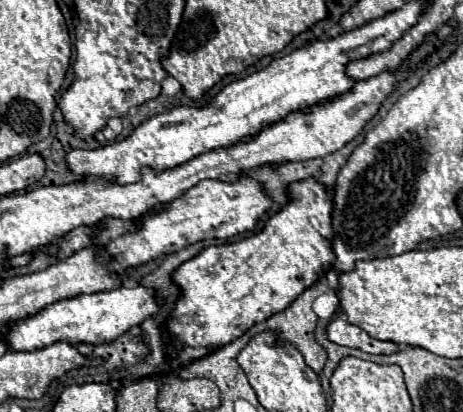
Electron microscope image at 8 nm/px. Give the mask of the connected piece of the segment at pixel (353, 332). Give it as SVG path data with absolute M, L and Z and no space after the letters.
M336 314L330 320L330 324L326 328L326 334L328 334L328 340L334 342L334 344L348 346L348 348L358 348L358 350L368 352L368 354L392 354L392 352L398 350L398 344L374 340L364 330L360 330L358 326L348 324L342 314Z

